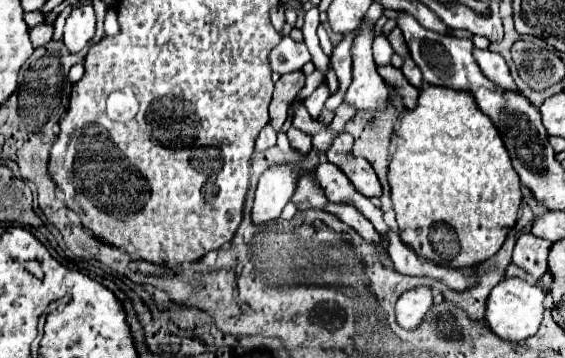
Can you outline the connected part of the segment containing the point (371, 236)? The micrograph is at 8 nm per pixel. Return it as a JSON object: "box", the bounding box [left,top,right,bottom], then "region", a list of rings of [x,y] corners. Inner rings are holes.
{"box":[321,203,379,241],"region":[[[329,203],[329,205],[321,209],[335,213],[347,225],[351,225],[353,229],[357,229],[361,233],[361,237],[365,237],[367,241],[377,241],[379,239],[379,233],[375,231],[375,227],[371,227],[371,221],[357,207],[353,207],[349,203]]]}

